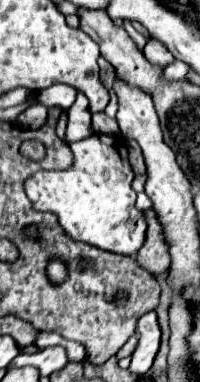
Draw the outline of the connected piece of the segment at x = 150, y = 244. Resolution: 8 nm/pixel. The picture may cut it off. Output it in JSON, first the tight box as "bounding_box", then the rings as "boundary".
{"bounding_box":[136,210,170,276],"boundary":[[[146,210],[146,220],[148,220],[148,234],[144,246],[136,254],[136,260],[144,270],[158,276],[170,268],[168,244],[164,240],[164,230],[154,210]]]}

